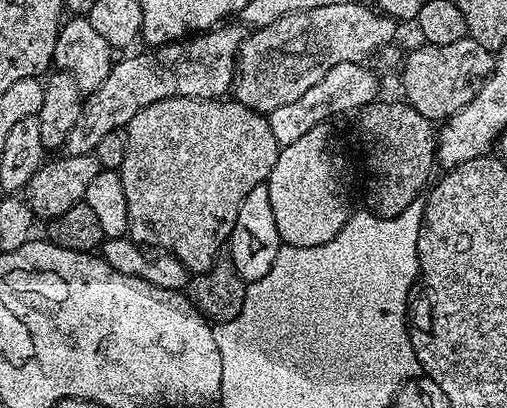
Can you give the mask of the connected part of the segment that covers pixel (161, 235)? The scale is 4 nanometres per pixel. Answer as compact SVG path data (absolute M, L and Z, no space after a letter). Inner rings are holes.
M171 97L142 107L126 128L126 159L122 159L118 172L126 191L127 236L138 245L173 253L188 268L189 274L204 273L217 264L219 257L216 256L232 236L242 199L246 199L254 187L265 184L270 171L274 171L282 146L276 142L267 116L235 99L203 101Z

